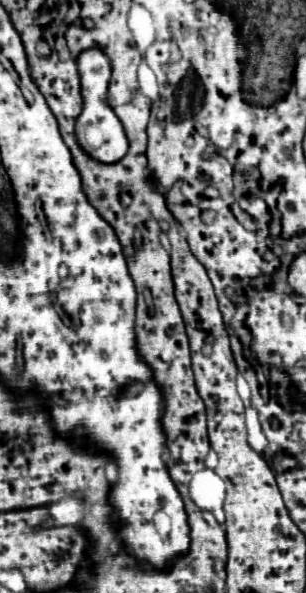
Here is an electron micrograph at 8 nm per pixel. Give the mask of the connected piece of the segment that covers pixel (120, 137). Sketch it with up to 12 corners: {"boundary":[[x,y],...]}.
{"boundary":[[83,107],[79,147],[99,163],[125,157],[129,141],[111,107]]}

